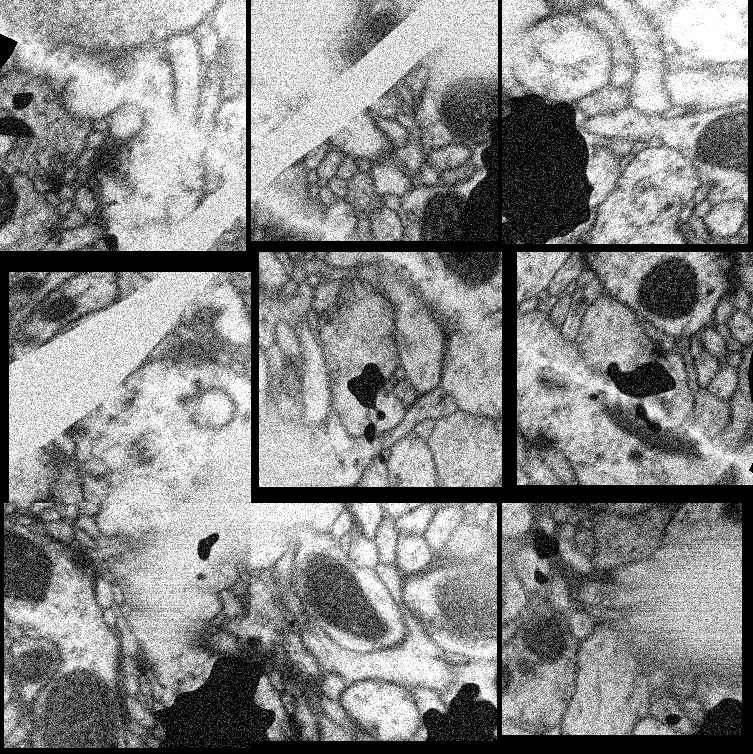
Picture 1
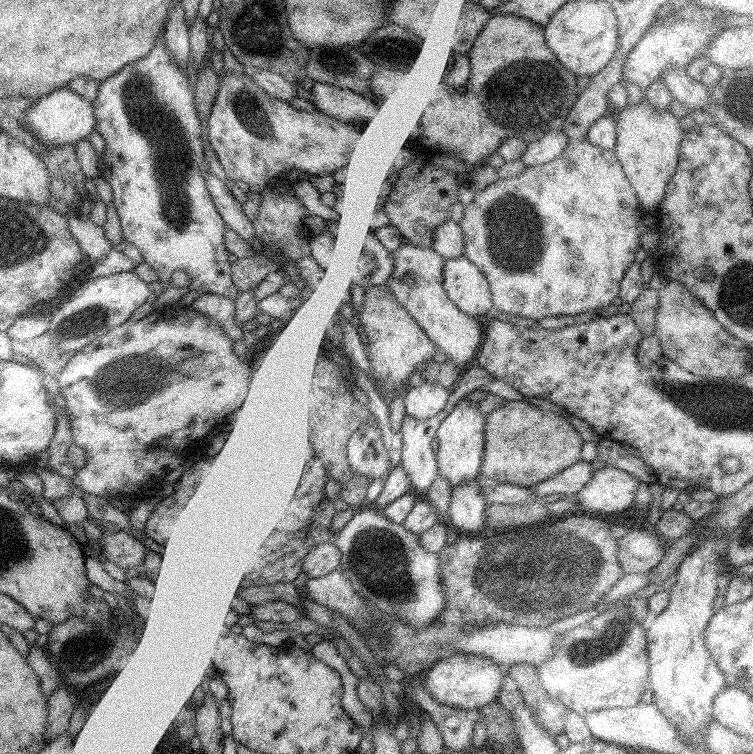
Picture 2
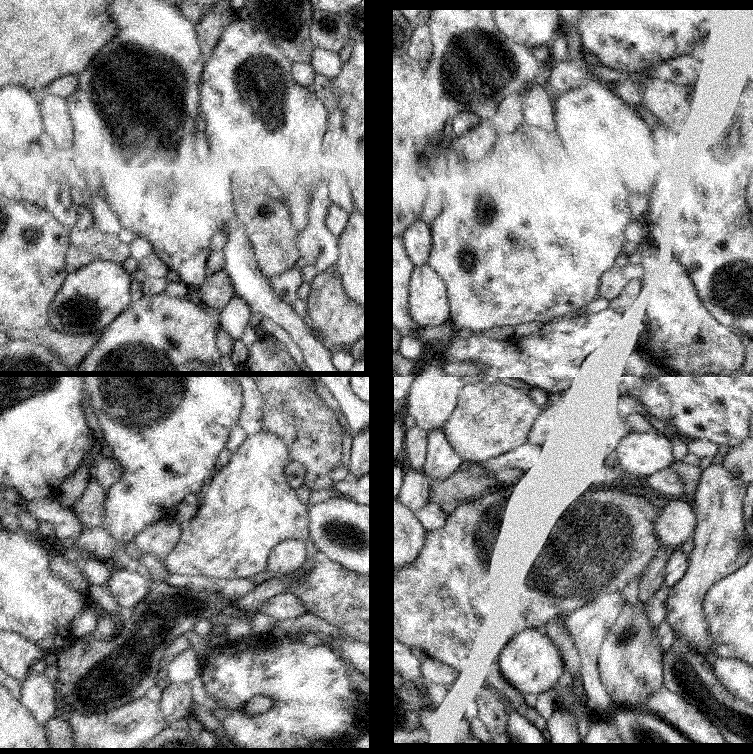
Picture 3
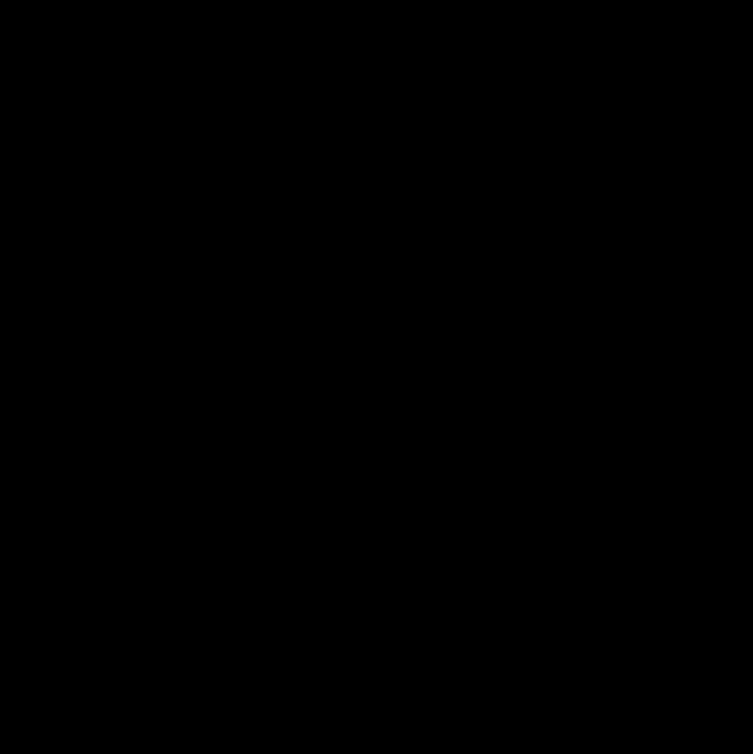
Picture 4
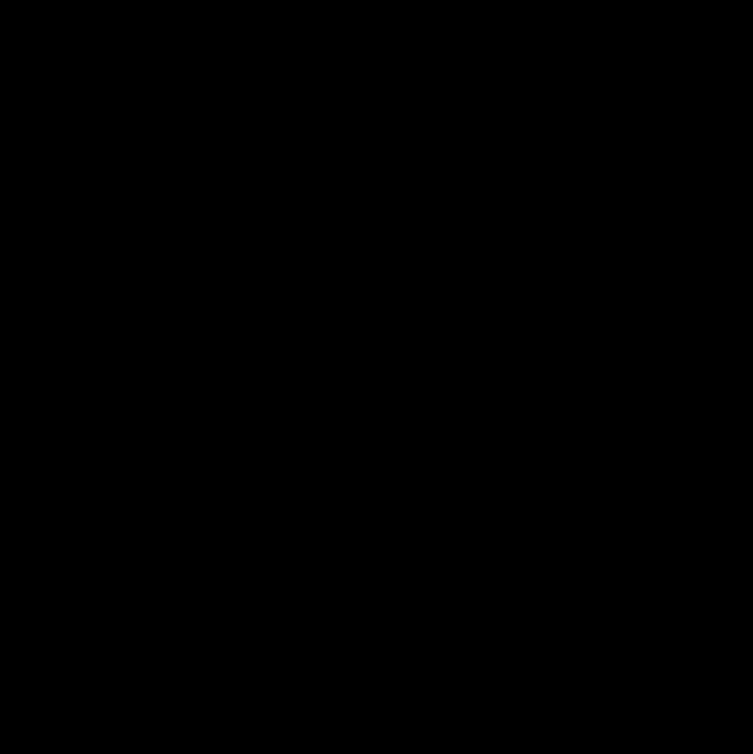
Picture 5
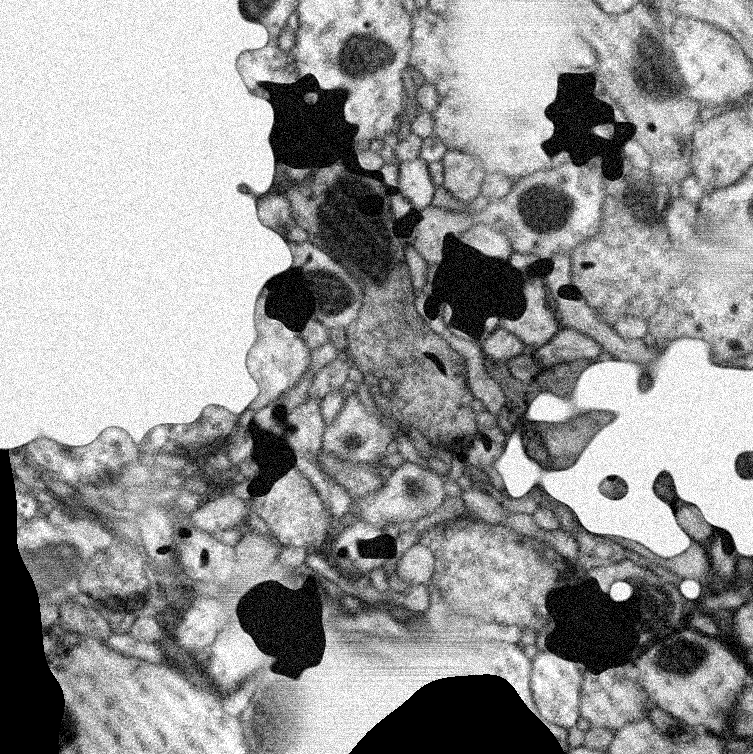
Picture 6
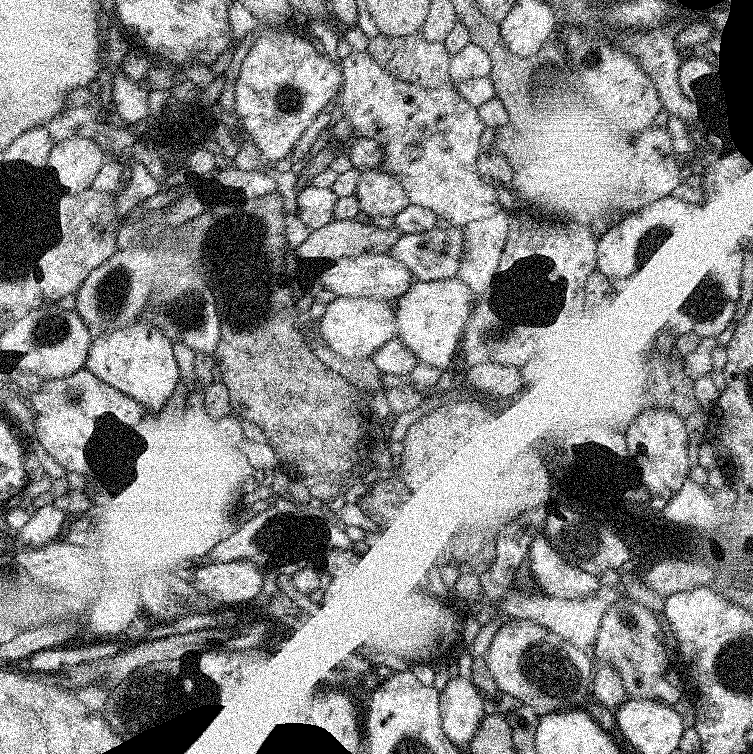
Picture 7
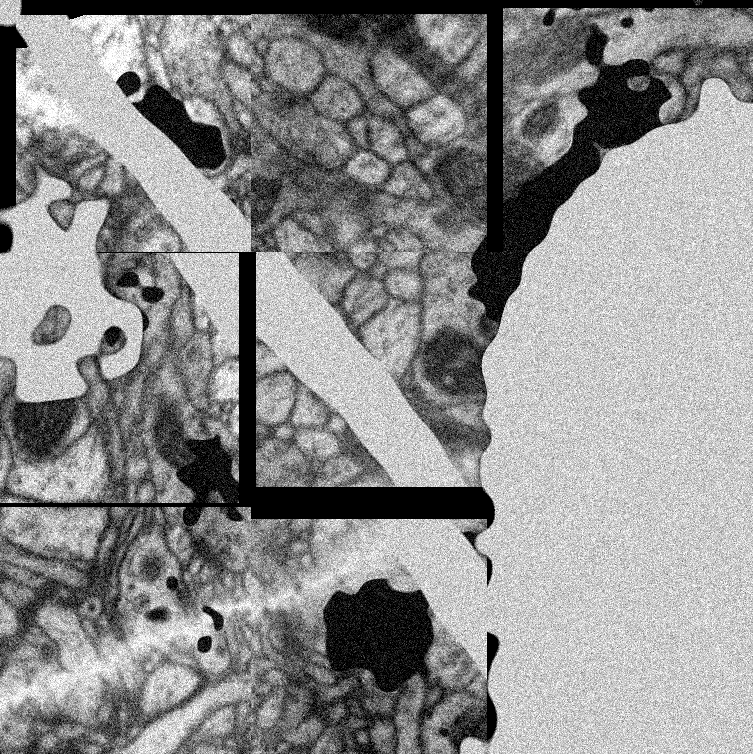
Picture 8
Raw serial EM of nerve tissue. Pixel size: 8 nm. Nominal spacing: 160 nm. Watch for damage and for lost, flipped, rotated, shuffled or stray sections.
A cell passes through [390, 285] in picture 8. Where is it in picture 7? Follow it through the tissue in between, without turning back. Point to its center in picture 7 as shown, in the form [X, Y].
[483, 240]

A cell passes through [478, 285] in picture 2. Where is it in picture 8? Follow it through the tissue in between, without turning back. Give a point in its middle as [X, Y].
[233, 380]

